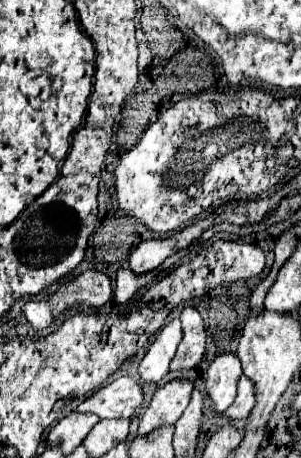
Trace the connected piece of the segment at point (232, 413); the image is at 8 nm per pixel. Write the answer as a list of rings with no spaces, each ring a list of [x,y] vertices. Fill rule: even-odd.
[[[242,375],[242,379],[238,379],[238,397],[222,415],[230,419],[246,419],[252,407],[254,407],[254,383],[250,383],[250,379]]]

